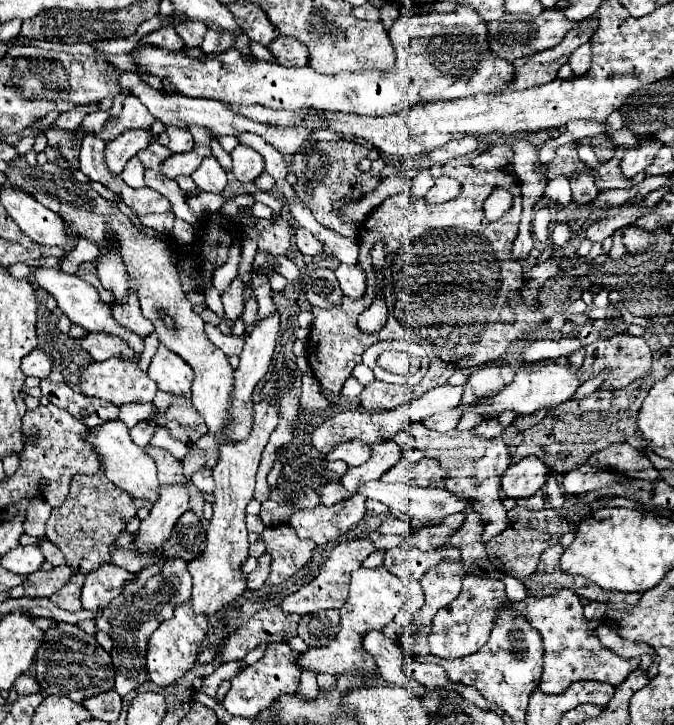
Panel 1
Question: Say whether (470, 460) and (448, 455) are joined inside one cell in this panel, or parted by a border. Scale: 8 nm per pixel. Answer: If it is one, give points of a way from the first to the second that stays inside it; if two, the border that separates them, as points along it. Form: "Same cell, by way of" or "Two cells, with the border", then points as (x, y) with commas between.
Same cell, by way of (460, 455)

